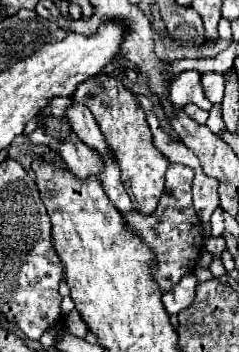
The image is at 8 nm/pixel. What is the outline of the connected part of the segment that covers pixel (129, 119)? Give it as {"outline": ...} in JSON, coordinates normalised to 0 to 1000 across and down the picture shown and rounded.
{"outline":[[[418,213],[326,241],[301,281],[318,293],[360,298],[385,315],[444,406],[460,412],[477,446],[502,463],[510,520],[561,588],[594,605],[636,605],[686,537],[686,491],[703,480],[703,457],[636,406],[628,361],[611,349],[611,321],[594,315],[577,276],[485,213]]]}

